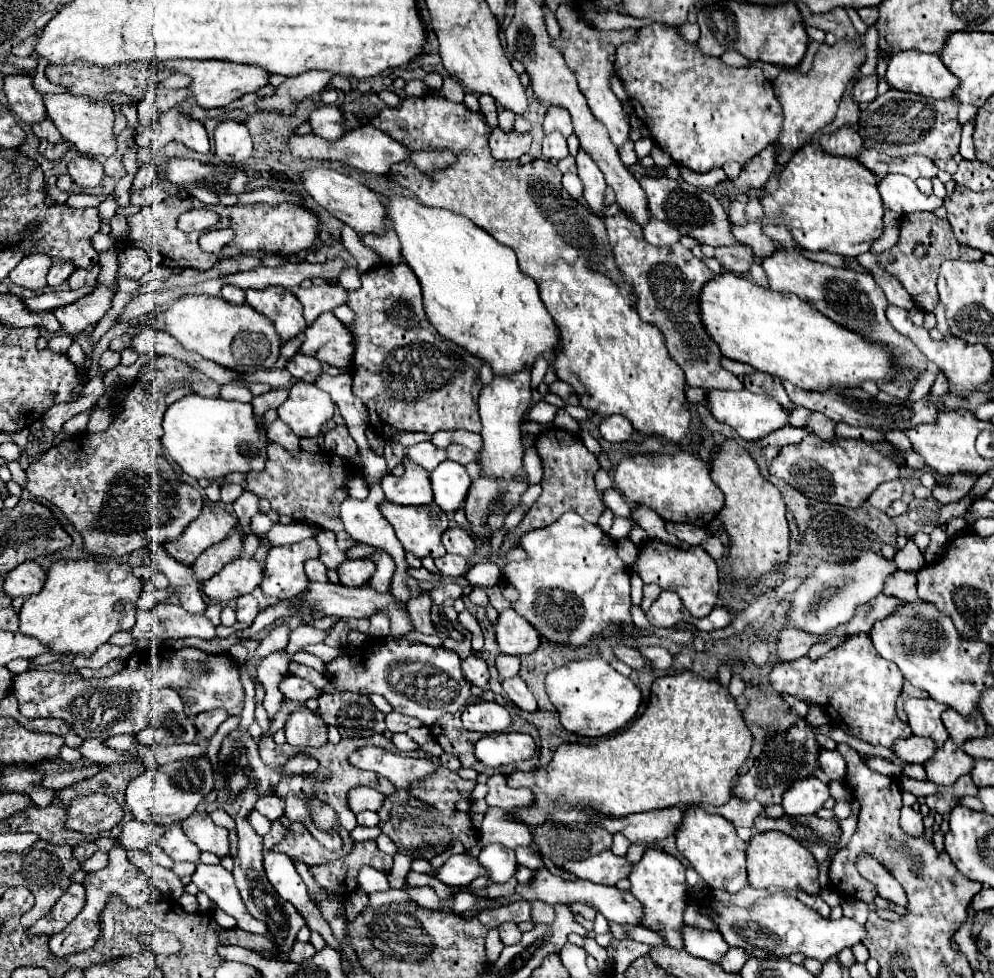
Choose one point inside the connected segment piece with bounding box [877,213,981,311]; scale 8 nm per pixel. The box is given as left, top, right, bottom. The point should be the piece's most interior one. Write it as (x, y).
(925, 241)

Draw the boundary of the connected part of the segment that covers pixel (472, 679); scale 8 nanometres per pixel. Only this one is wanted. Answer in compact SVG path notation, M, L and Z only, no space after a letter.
M469 655L461 661L461 669L463 669L463 675L469 683L481 687L481 689L487 689L487 683L489 683L489 669L487 669L487 663L477 657L477 655Z

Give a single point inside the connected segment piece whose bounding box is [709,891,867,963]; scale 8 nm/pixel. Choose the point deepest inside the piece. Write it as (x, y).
(779, 925)

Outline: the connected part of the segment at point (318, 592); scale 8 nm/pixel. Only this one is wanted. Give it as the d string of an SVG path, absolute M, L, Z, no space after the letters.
M309 583L307 591L303 593L303 601L301 601L297 613L301 613L301 607L307 603L313 603L315 611L323 611L325 615L339 615L339 617L371 619L371 615L385 613L391 619L391 635L393 637L401 637L401 635L407 635L409 631L413 631L407 609L403 605L399 605L399 601L391 593L379 593L365 585L363 587L343 587L343 585L333 585L333 583Z

